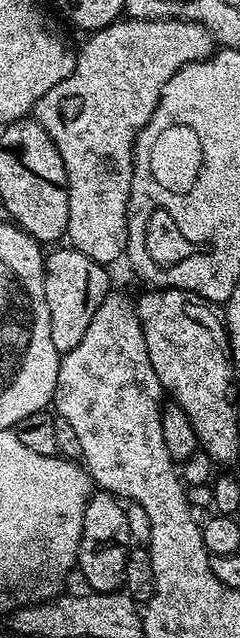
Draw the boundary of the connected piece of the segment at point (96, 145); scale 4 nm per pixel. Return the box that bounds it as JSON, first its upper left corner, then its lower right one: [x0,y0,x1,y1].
[33,18,213,266]

